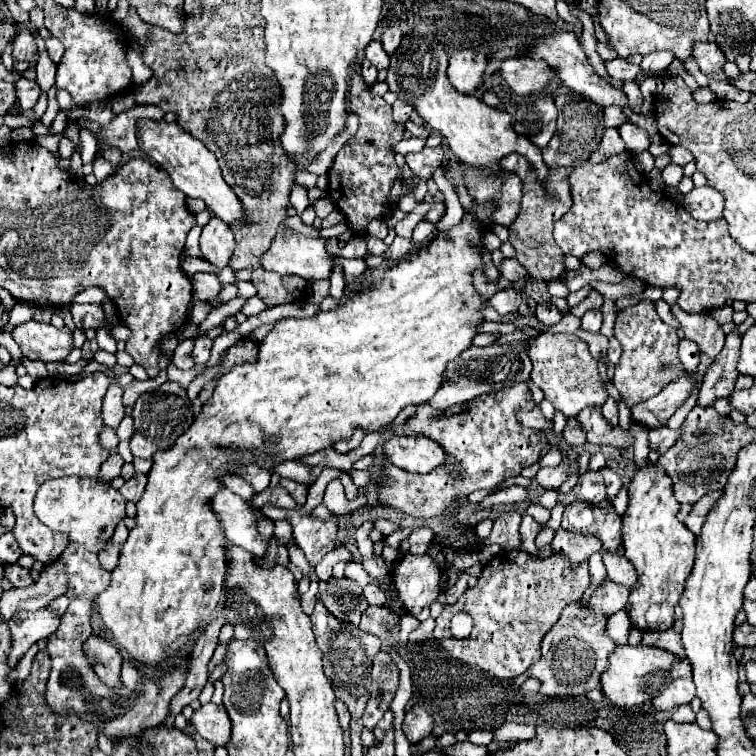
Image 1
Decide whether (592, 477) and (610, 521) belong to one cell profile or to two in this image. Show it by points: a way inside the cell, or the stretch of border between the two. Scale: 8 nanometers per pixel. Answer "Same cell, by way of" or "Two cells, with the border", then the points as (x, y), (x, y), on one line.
Two cells, with the border (566, 505), (572, 504), (572, 502), (577, 501), (600, 503), (602, 502), (602, 500), (608, 498)

